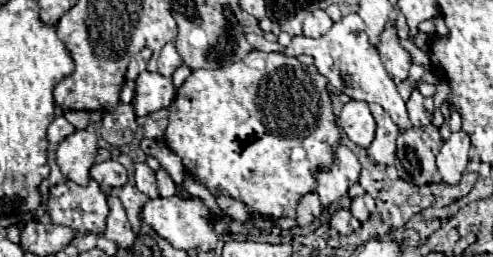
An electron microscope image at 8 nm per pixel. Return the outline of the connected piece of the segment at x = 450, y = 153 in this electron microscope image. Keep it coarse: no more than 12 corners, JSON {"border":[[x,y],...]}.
{"border":[[452,132],[436,156],[442,184],[454,186],[468,164],[470,138]]}

